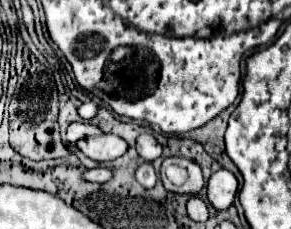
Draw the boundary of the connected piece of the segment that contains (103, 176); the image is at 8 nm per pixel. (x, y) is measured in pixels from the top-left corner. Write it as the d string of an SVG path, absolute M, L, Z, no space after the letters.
M98 166L98 168L94 168L94 170L88 170L88 172L84 174L84 178L90 180L90 182L100 182L100 184L104 184L104 182L110 180L110 170L104 168L104 166Z

